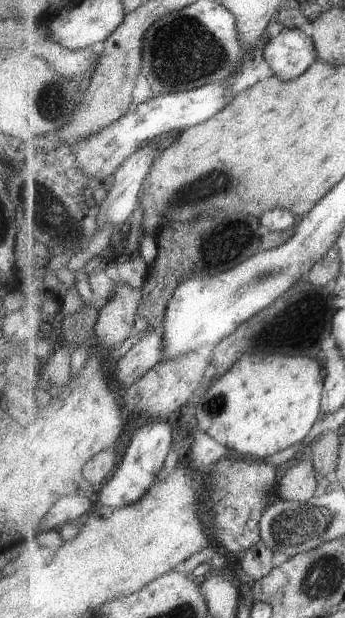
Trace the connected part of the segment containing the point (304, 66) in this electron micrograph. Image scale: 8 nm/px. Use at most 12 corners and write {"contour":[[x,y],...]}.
{"contour":[[283,28],[263,57],[281,81],[318,59],[314,38]]}

